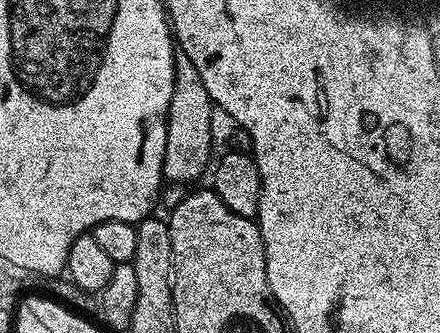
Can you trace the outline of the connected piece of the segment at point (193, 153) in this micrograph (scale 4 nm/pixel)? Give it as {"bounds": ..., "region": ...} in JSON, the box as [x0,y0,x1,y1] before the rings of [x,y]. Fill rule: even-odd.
{"bounds":[163,48,214,185],"region":[[[176,48],[174,93],[168,106],[166,153],[163,154],[163,178],[173,184],[188,185],[196,180],[212,161],[212,111],[214,104],[193,61]]]}

